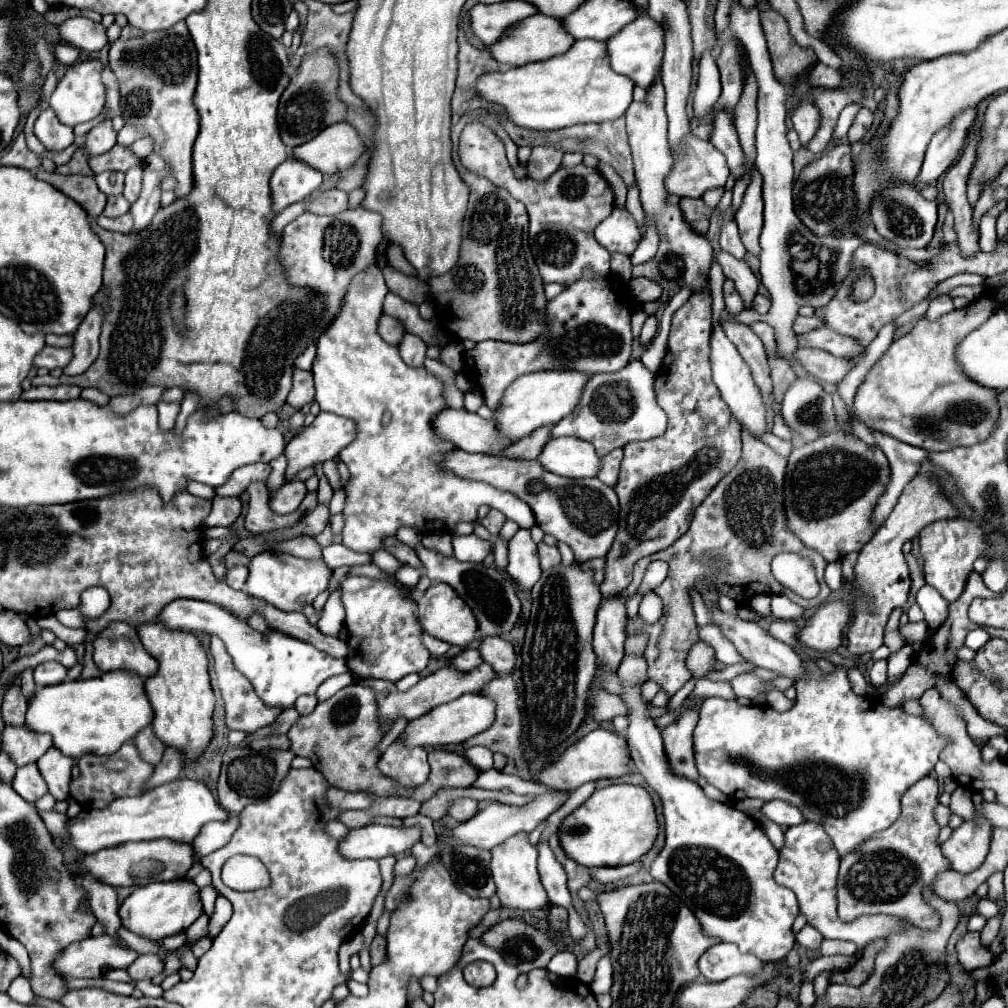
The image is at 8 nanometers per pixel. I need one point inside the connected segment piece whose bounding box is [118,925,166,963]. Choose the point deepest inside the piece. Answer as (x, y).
(143, 946)

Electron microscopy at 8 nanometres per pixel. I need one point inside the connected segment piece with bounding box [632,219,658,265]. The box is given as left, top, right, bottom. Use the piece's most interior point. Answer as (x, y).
(646, 250)

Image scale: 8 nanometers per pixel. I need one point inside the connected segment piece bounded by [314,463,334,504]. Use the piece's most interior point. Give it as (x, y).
(325, 492)

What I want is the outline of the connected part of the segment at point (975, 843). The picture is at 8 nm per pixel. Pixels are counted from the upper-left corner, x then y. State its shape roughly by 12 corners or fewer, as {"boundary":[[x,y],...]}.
{"boundary":[[980,811],[942,845],[958,873],[978,869],[990,851],[994,827]]}

